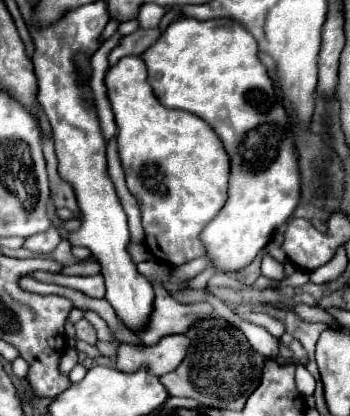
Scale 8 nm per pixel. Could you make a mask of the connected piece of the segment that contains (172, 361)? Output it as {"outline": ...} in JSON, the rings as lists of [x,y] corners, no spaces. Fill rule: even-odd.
{"outline":[[[168,335],[152,347],[136,347],[122,343],[116,357],[116,369],[124,373],[136,373],[138,369],[146,367],[148,373],[160,377],[174,371],[182,363],[182,357],[186,357],[188,347],[190,341],[186,341],[186,335]]]}

